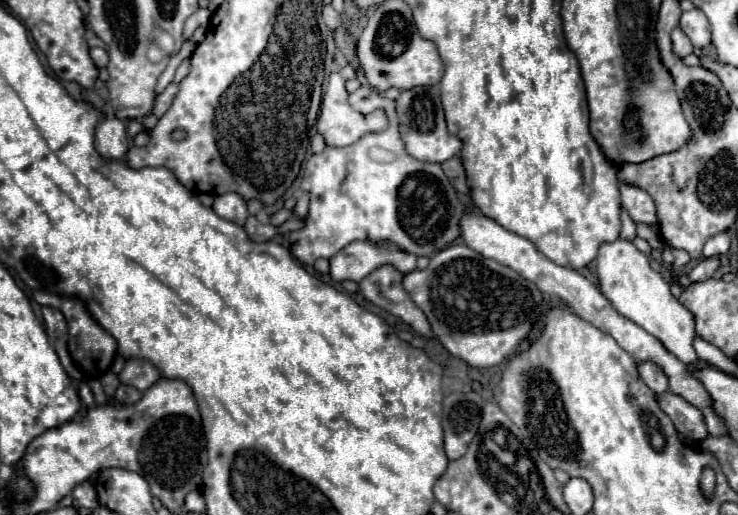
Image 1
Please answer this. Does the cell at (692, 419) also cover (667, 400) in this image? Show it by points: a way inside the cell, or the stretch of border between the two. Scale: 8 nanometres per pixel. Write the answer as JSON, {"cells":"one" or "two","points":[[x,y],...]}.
{"cells":"one","points":[[690,416]]}

